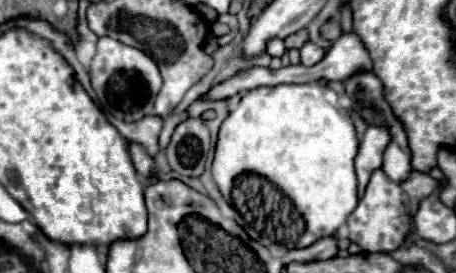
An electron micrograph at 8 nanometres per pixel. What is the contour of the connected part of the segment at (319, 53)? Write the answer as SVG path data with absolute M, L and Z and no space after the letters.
M305 42L299 52L301 52L301 64L303 64L303 66L313 66L313 64L317 64L317 62L325 56L323 48L319 48L319 46L313 44L313 42Z

